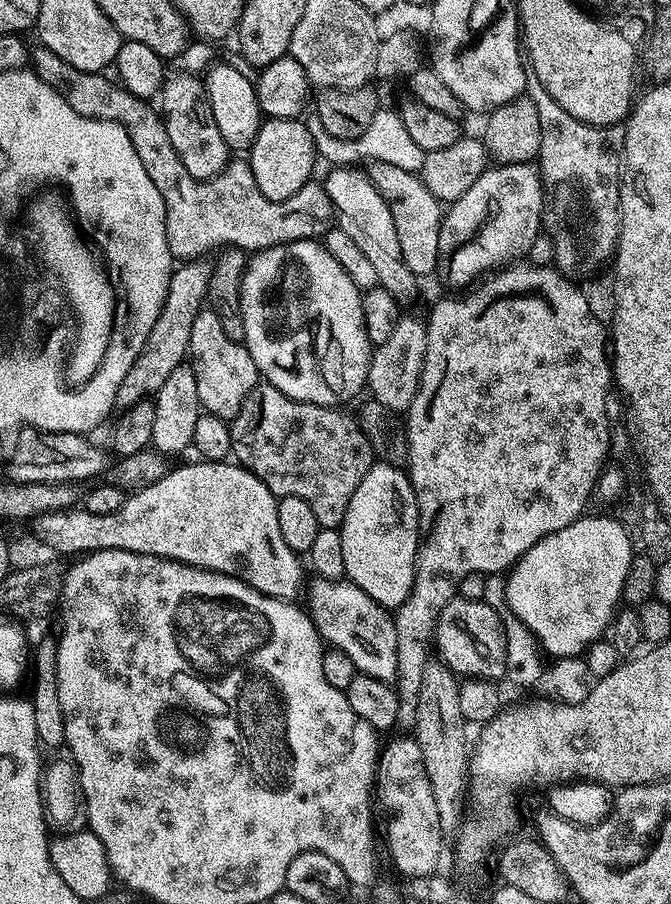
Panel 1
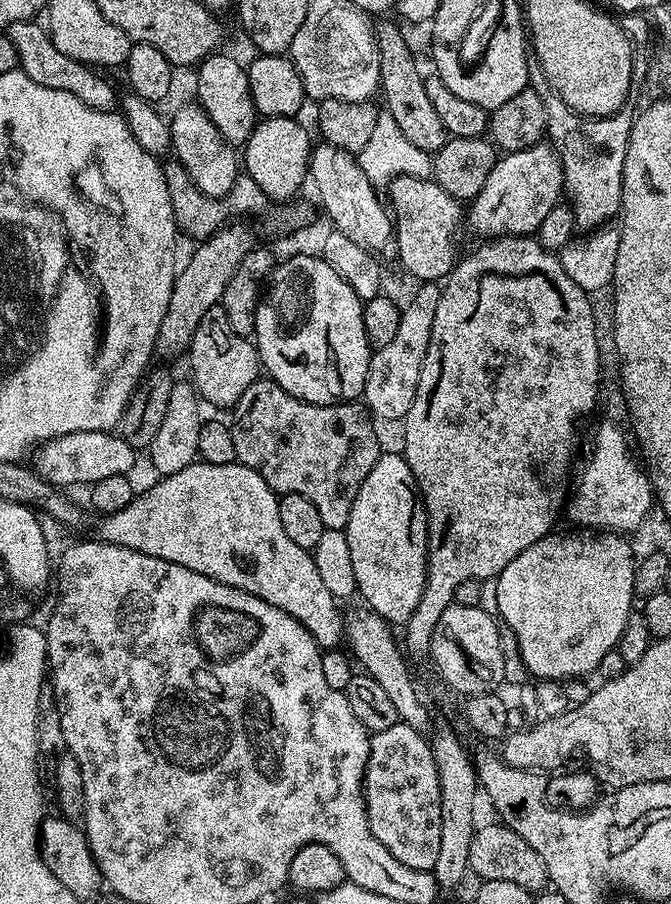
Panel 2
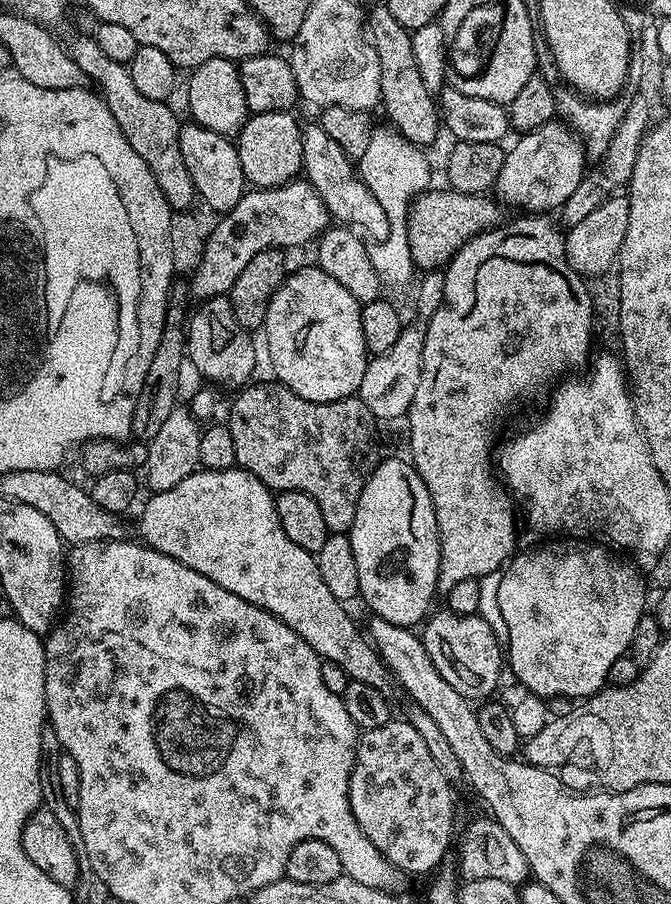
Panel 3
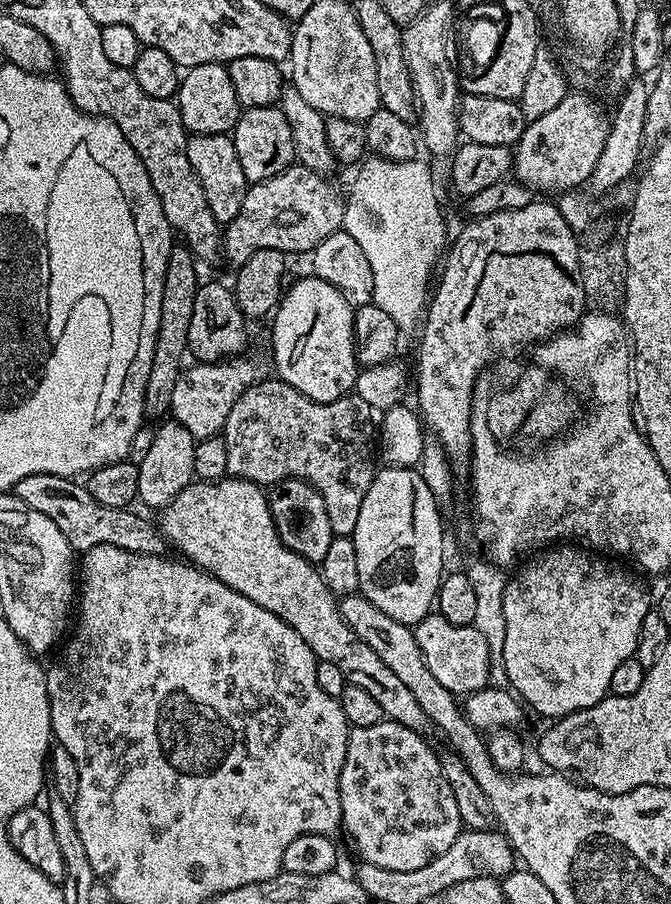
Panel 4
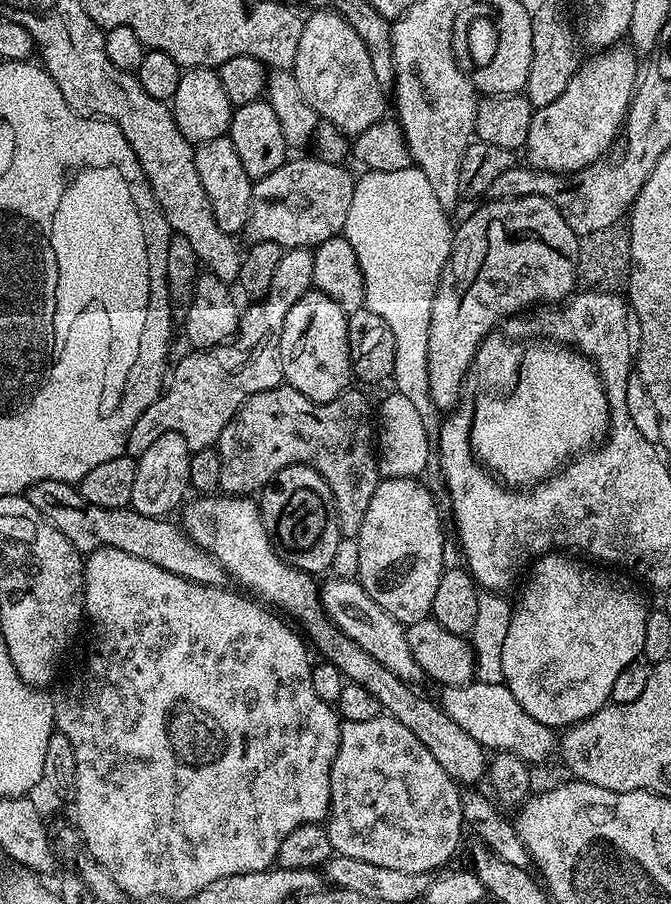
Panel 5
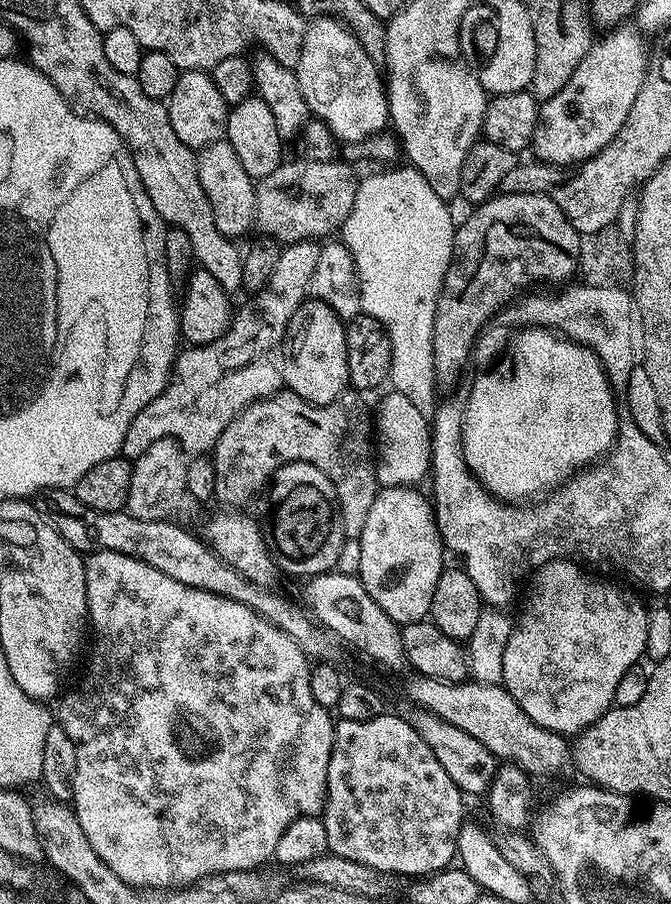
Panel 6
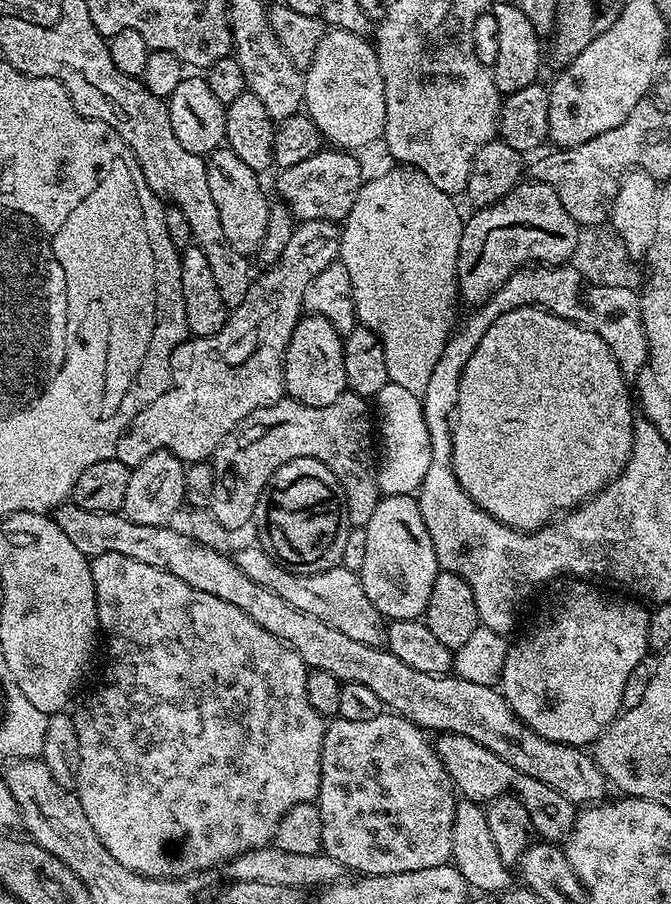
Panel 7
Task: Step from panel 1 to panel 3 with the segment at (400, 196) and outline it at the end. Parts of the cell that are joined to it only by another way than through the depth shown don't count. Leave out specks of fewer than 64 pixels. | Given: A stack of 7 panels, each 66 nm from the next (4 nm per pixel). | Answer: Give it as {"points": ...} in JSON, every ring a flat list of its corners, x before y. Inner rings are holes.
{"points":[[444,186,437,192,432,191,421,192,408,210,410,254,413,265,420,270,443,269,454,253,470,238,474,238,479,232,497,227,498,222,505,219,505,209,491,195,462,194]]}

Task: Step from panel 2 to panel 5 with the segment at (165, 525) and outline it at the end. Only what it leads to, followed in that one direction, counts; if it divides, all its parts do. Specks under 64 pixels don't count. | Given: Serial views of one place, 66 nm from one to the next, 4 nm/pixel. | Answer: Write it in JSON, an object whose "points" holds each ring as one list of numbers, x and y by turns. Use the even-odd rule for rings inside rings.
{"points":[[204,494,196,498,193,504,185,503,183,512,182,527,198,547,211,554,233,581,237,580,238,583,253,588,261,601,269,600,264,602,269,605,277,604,272,606,281,613,289,612,314,648,316,643,317,650,321,652,319,655,338,666,345,681,370,690,370,694,378,698,381,709,402,722,402,726,406,726,406,730,410,730,414,738,418,738,422,746,426,746,426,750,430,750,430,754,438,758,438,766,442,766,442,770,446,770,446,774,450,774,457,785,476,786,480,784,480,779,485,779,490,756,484,747,474,738,470,738,470,734,466,734,466,730,462,730,462,726,458,726,454,718,447,716,435,699,427,700,426,697,419,696,416,693,419,691,413,685,386,670,386,666,370,658,370,654,366,654,366,650,362,650,358,642,346,638,346,634,338,631,336,623,324,612,319,600,318,584,312,581,315,580,313,573,303,572,292,564,284,563,283,555,274,547,274,541,262,522,255,499,231,494]]}

